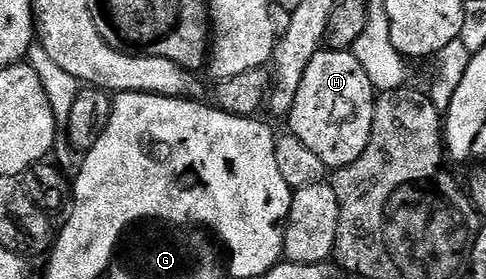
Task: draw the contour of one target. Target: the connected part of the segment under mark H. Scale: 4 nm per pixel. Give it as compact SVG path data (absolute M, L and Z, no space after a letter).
M321 50L314 54L310 66L306 66L306 74L302 74L302 86L298 86L298 94L294 94L294 106L286 123L292 127L289 128L291 135L306 142L329 170L345 168L362 158L362 150L366 150L370 142L377 95L366 70L362 70L351 50Z

